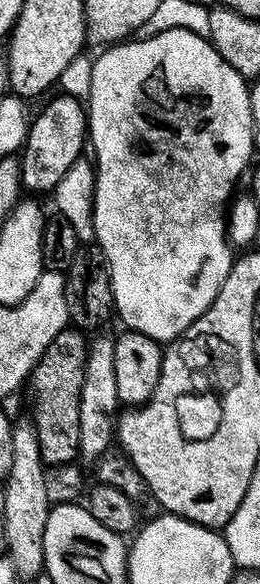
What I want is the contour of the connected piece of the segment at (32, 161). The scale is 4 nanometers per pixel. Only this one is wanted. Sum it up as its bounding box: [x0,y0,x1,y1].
[21,92,89,191]

